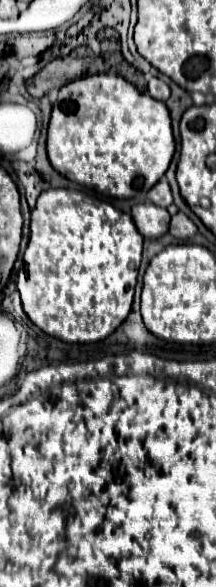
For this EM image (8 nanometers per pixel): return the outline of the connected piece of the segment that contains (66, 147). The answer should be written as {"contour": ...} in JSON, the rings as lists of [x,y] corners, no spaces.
{"contour":[[[99,73],[70,81],[58,93],[48,127],[48,157],[66,179],[116,199],[136,197],[132,181],[144,177],[148,191],[166,173],[174,155],[166,103],[142,95],[119,75]]]}

